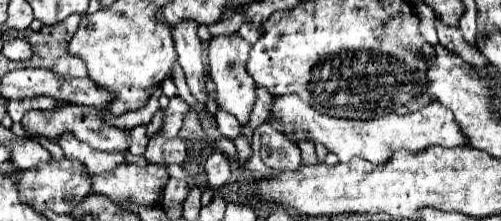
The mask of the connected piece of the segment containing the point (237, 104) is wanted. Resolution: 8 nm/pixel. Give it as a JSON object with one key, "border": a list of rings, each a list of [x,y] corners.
{"border":[[[237,33],[233,35],[221,35],[213,37],[209,44],[209,62],[211,67],[211,77],[216,82],[217,93],[219,93],[219,107],[227,113],[231,113],[241,125],[249,121],[251,109],[255,105],[255,81],[245,69],[245,59],[249,59],[249,49],[251,45],[243,41]]]}

